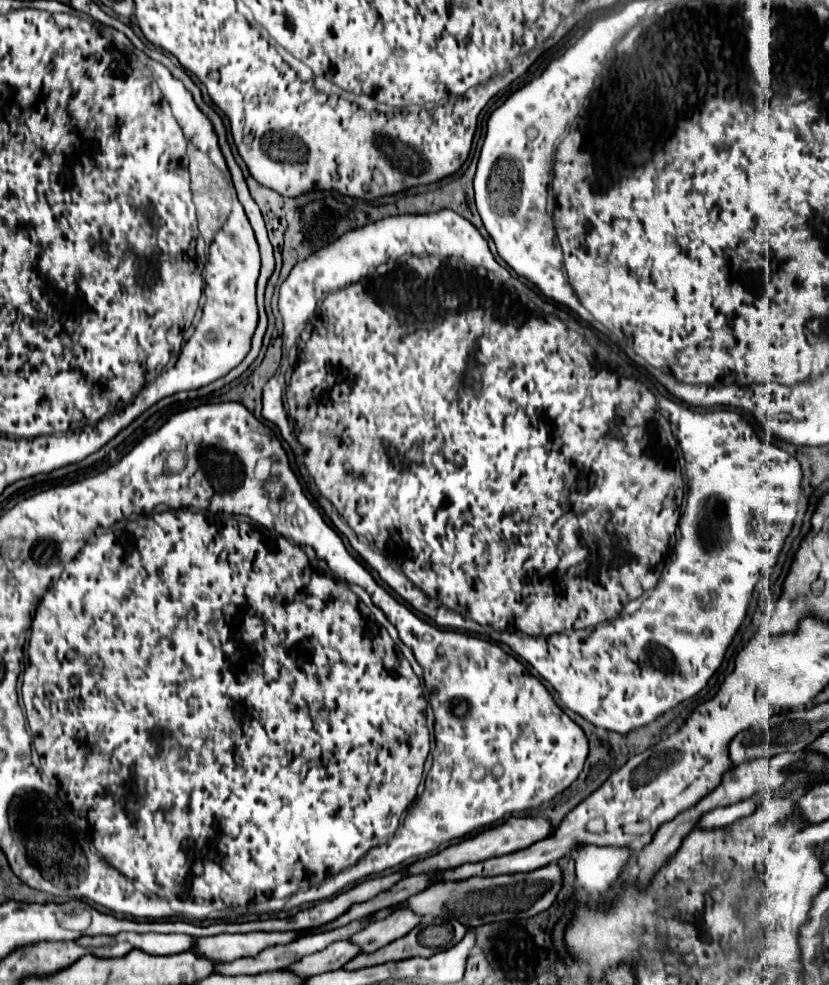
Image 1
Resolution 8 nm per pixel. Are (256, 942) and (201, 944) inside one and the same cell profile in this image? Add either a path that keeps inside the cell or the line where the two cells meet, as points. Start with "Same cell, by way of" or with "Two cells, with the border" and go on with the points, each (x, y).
Same cell, by way of (229, 942)

